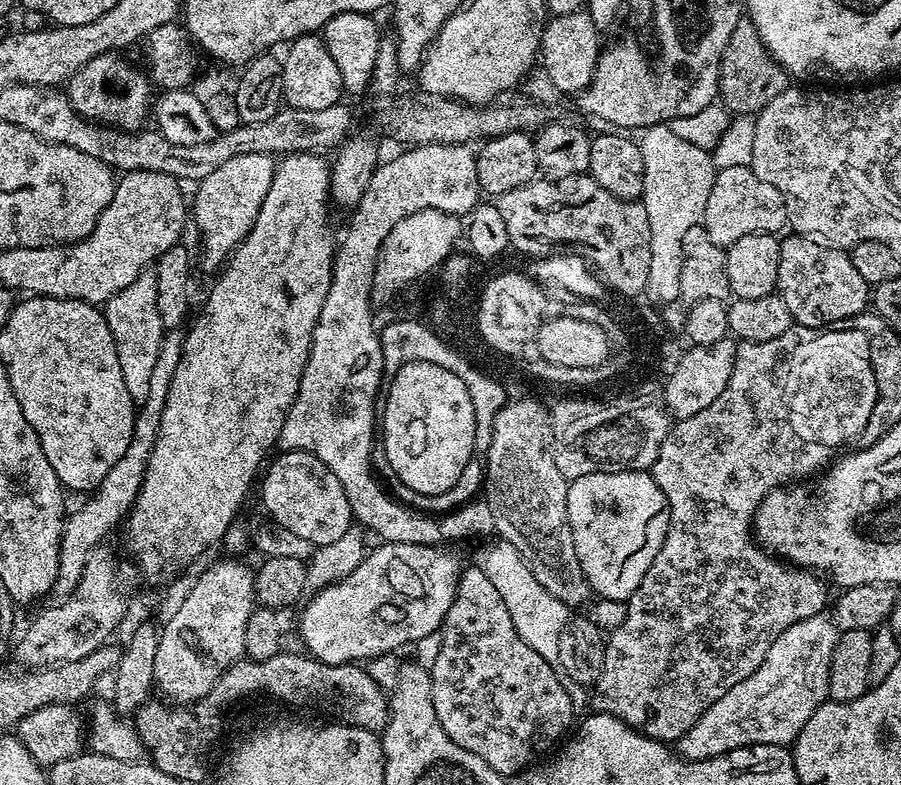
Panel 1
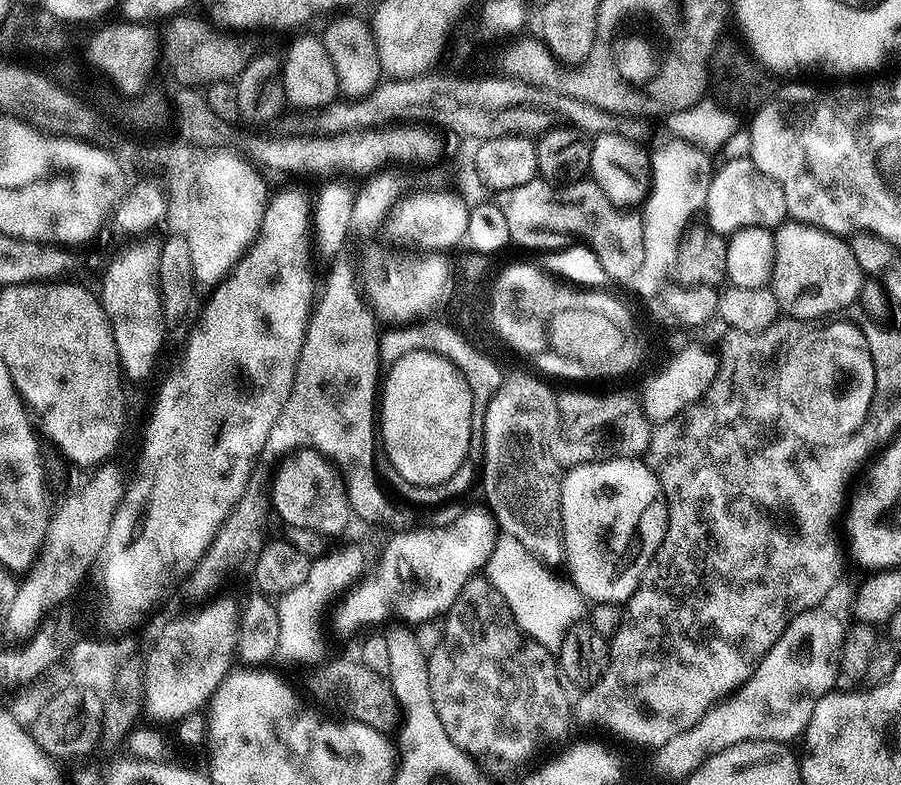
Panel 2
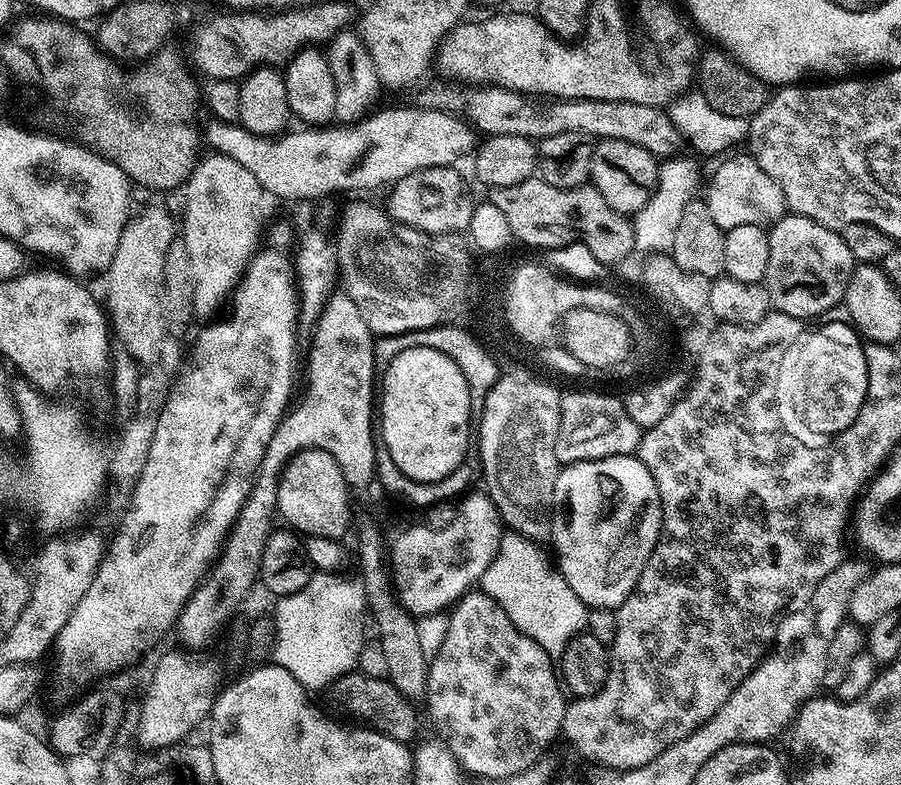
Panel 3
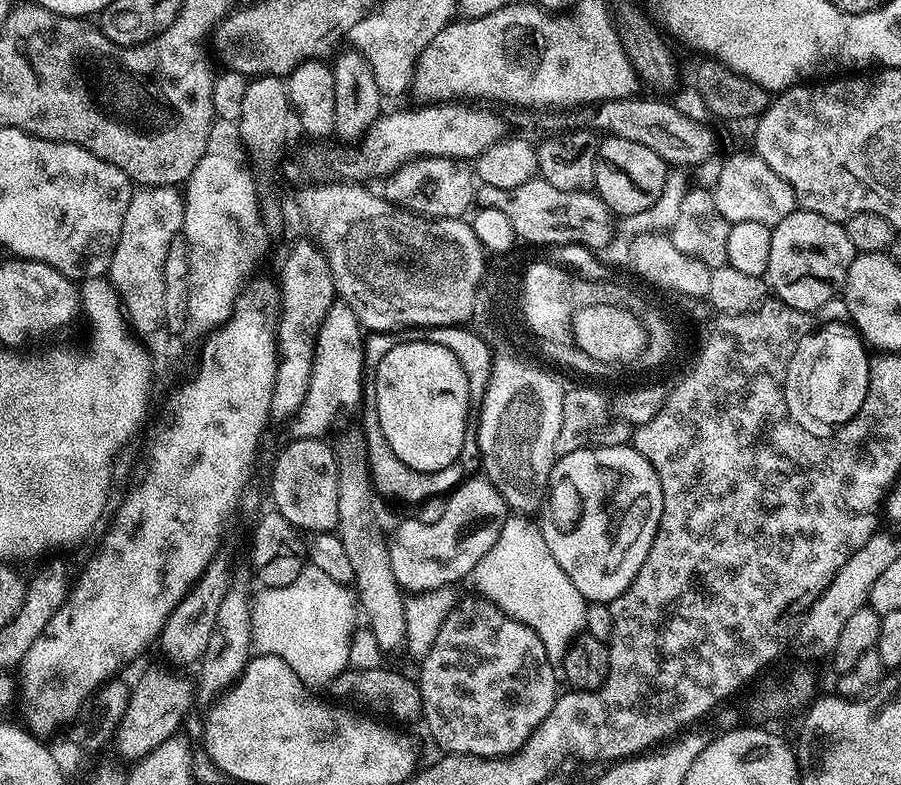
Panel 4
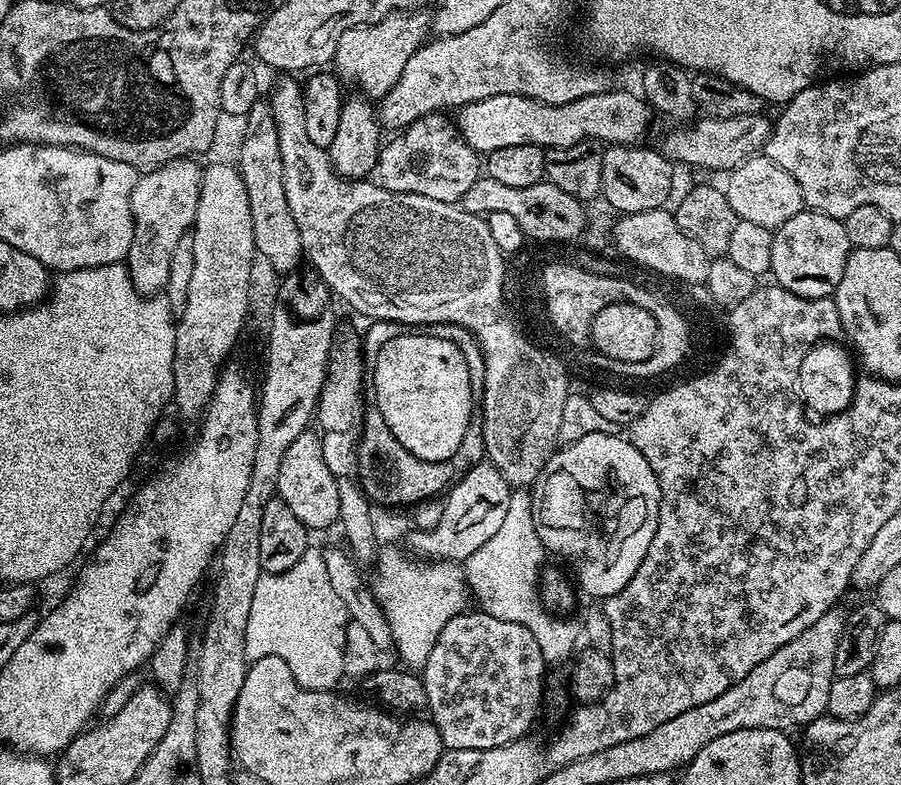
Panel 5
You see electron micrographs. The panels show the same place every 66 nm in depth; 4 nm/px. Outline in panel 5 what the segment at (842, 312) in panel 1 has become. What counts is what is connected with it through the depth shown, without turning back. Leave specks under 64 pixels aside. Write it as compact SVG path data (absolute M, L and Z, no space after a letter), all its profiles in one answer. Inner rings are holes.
M811 210L799 212L772 233L771 279L804 299L831 297L842 280L842 270L846 270L848 253L852 249L843 220Z

